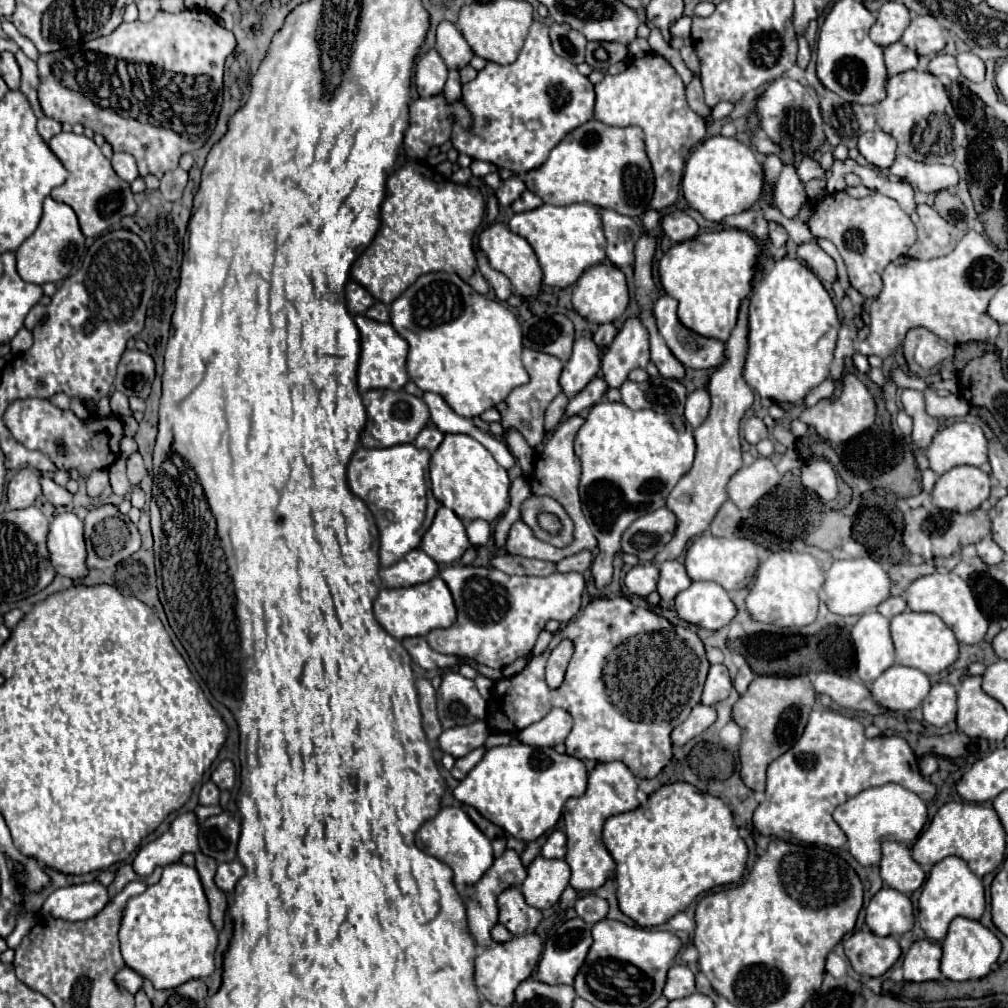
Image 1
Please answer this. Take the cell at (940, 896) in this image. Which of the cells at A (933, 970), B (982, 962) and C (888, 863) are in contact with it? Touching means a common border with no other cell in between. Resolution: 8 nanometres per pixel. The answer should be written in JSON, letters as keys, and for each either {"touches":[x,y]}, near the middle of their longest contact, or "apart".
{"A":{"touches":[931,939]},"B":{"touches":[953,919]},"C":{"touches":[924,880]}}

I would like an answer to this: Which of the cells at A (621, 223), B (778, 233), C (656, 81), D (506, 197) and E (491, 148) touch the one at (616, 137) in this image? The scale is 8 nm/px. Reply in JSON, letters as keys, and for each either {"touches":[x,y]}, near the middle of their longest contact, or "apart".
{"A":{"touches":[620,213]},"B":"apart","C":{"touches":[644,149]},"D":{"touches":[516,177]},"E":{"touches":[548,154]}}

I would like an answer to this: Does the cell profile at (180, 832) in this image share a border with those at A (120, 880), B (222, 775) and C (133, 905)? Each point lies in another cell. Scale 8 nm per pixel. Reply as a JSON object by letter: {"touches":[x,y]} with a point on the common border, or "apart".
{"A":{"touches":[136,872]},"B":"apart","C":{"touches":[171,863]}}

